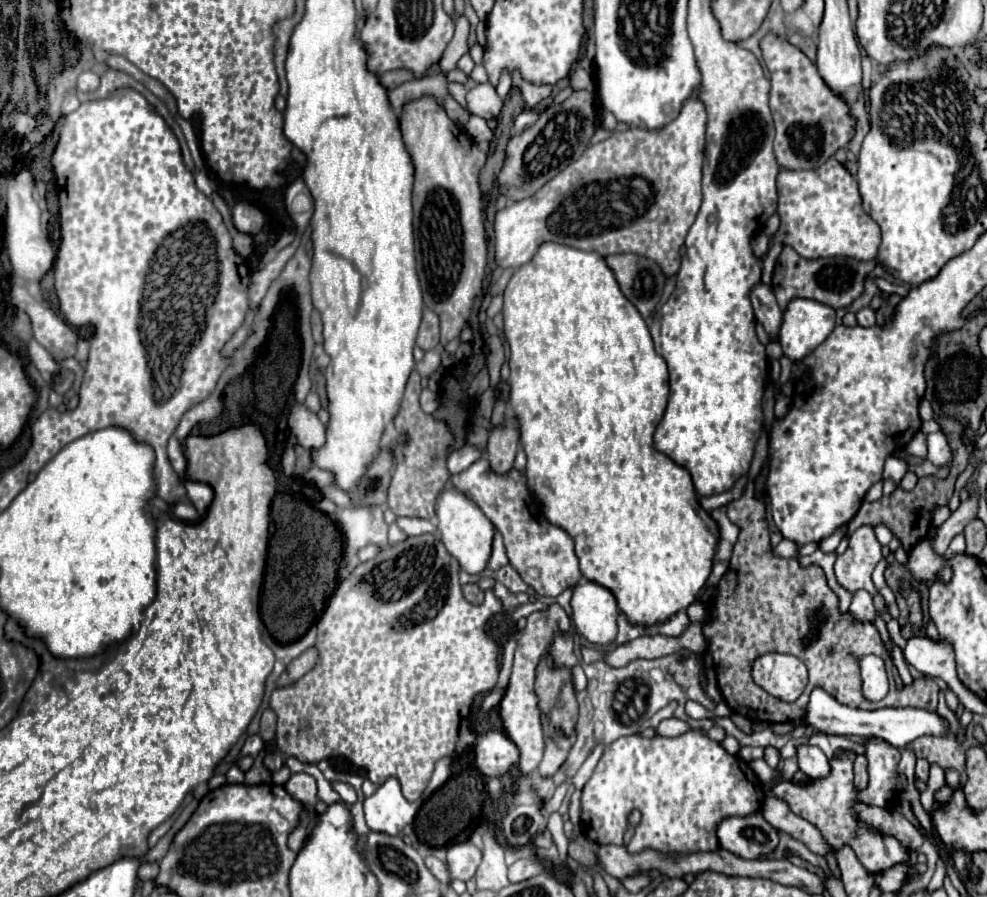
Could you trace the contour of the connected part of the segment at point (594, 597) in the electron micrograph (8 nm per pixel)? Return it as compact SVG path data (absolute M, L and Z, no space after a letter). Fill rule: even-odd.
M582 578L572 590L570 606L574 626L588 642L598 646L610 646L614 642L618 606L608 588Z

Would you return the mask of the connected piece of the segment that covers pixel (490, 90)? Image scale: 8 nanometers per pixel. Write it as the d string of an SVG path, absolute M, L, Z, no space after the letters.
M478 84L466 94L466 110L474 116L480 116L484 120L498 118L502 110L502 100L496 94L496 88L492 84Z

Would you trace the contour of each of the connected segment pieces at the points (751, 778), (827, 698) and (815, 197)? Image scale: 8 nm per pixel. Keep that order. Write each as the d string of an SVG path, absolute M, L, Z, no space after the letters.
M690 730L676 738L642 738L638 734L624 736L606 746L598 766L590 780L582 788L582 834L596 844L624 846L624 830L630 810L640 810L642 820L636 826L636 834L626 844L630 854L642 850L656 850L666 856L680 856L692 852L716 852L720 848L716 828L722 820L732 816L750 816L764 804L764 790L760 778L752 772L748 762L728 754L718 742L712 742L704 732Z
M822 688L812 690L810 700L806 704L806 712L802 718L770 724L772 732L778 736L792 734L800 726L808 726L814 732L824 732L824 734L838 734L838 736L852 734L852 736L860 736L860 738L882 738L892 746L904 746L920 736L944 736L944 734L948 734L948 728L950 728L948 720L942 718L938 712L930 712L924 708L880 708L880 710L850 708L846 704L836 702L836 698L826 694Z
M830 158L820 170L782 170L778 174L776 212L782 224L774 242L792 246L804 258L846 256L864 262L876 258L880 228L864 214L858 182L836 158Z

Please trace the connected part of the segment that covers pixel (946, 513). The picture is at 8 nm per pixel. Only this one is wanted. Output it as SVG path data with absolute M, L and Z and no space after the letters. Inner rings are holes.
M936 506L934 512L932 512L932 526L938 528L940 524L944 524L948 518L950 518L950 508L948 506Z

